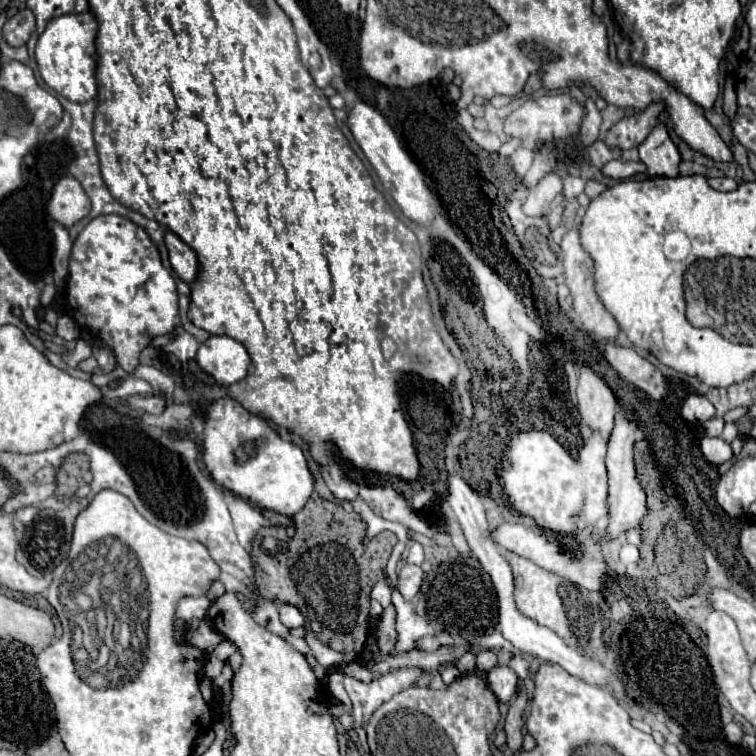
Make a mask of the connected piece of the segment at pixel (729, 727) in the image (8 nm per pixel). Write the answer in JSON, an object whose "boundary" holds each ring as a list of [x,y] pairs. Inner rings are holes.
{"boundary":[[[736,722],[726,724],[726,726],[724,726],[724,734],[726,734],[728,742],[732,742],[732,744],[740,744],[740,742],[742,742],[742,736],[744,736],[740,724],[736,724]]]}

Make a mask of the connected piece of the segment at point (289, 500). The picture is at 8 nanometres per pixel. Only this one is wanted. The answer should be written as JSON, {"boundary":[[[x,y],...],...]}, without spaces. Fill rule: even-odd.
{"boundary":[[[230,398],[212,402],[204,412],[202,466],[208,476],[232,494],[292,518],[304,508],[314,492],[314,480],[298,446],[284,442],[278,432],[258,416],[250,416]]]}

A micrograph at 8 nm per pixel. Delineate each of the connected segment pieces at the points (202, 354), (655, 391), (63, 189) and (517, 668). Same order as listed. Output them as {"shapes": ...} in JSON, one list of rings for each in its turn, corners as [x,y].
{"shapes":[[[[210,336],[200,344],[196,354],[198,366],[218,384],[228,386],[242,380],[250,366],[246,348],[228,336]]],[[[602,344],[604,358],[610,362],[610,366],[618,372],[618,376],[642,392],[646,392],[652,400],[660,402],[668,394],[668,384],[660,370],[642,358],[636,350],[632,348],[620,348],[616,344]]],[[[62,176],[52,188],[52,196],[48,202],[48,214],[70,228],[90,212],[90,198],[86,196],[82,184],[72,176]]],[[[514,656],[514,658],[510,660],[510,668],[512,668],[522,680],[526,680],[526,678],[530,676],[530,666],[528,666],[528,662],[526,662],[524,658],[520,658],[520,656]]]]}

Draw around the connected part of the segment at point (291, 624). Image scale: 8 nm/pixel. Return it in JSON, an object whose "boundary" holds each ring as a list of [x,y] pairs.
{"boundary":[[[290,604],[280,606],[280,620],[288,628],[298,628],[298,626],[304,624],[304,618],[302,618],[300,610],[296,610],[296,606],[290,606]]]}

